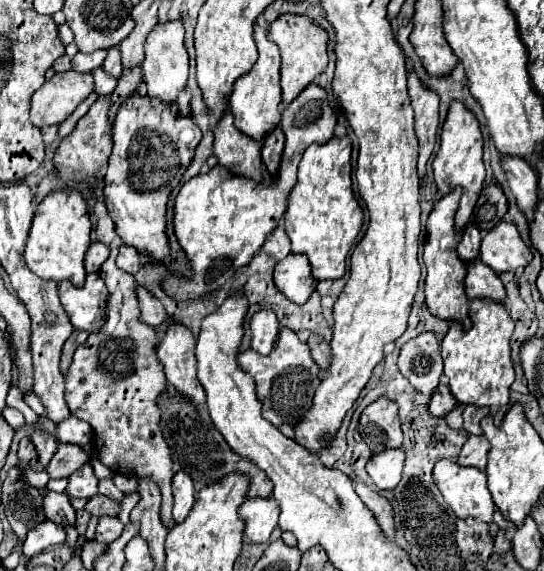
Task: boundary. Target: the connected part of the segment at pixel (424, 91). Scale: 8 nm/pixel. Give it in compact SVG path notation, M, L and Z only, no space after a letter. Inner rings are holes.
M407 59L407 83L409 97L415 109L415 133L419 139L419 175L425 175L425 165L435 147L437 125L439 125L439 95L433 89L427 89L419 75L415 73L411 61Z

